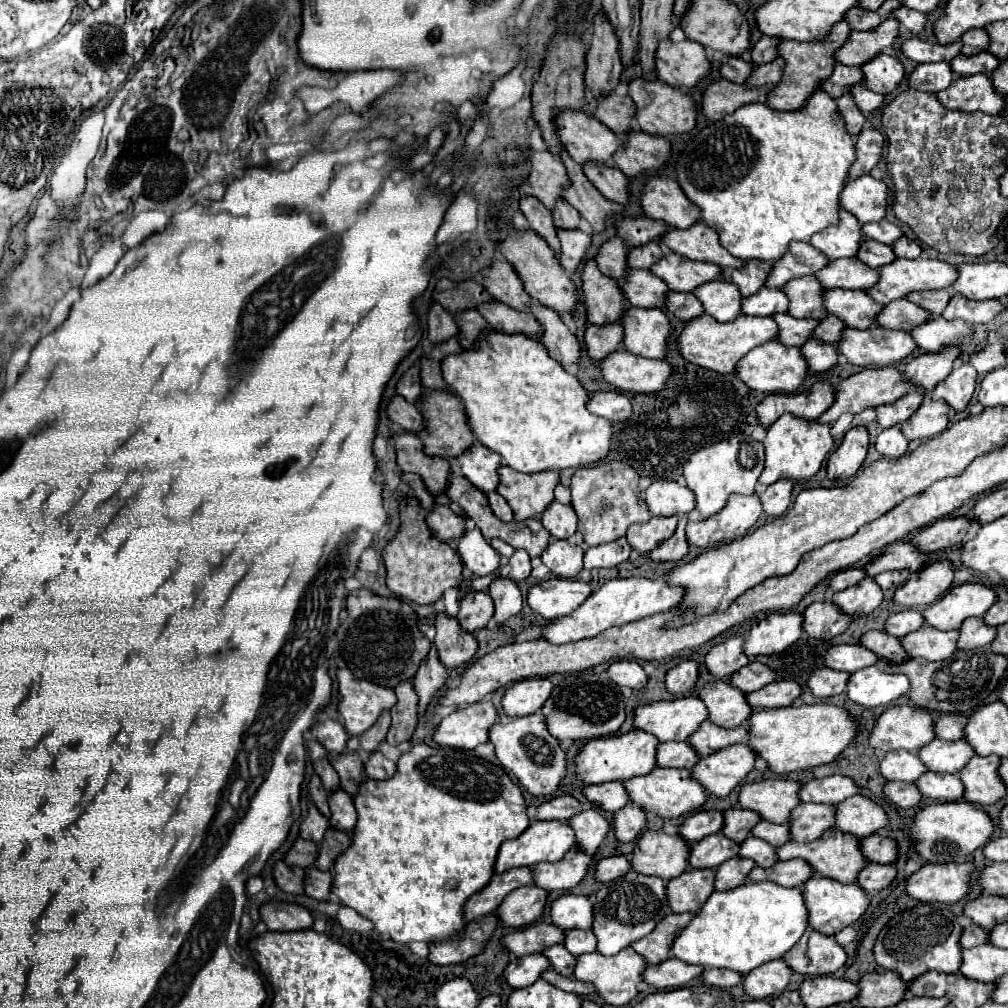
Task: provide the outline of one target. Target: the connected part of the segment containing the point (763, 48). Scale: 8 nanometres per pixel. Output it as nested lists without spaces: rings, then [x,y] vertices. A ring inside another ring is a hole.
[[[763,36],[751,50],[751,60],[753,64],[761,66],[761,64],[767,64],[767,62],[773,62],[777,58],[777,46],[779,46],[779,38],[767,38]]]

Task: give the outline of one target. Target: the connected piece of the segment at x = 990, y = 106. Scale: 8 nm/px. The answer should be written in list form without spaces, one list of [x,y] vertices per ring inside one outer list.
[[[985,74],[957,78],[947,90],[939,92],[937,96],[939,102],[949,110],[1001,114],[1005,108],[1005,96],[993,90],[993,82]]]

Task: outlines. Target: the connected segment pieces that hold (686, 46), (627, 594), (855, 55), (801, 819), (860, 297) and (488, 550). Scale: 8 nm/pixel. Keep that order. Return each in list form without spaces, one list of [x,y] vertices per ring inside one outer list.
[[[665,40],[657,48],[657,76],[669,86],[697,88],[711,74],[711,60],[697,42]]]
[[[647,578],[609,580],[599,590],[595,590],[587,598],[587,602],[581,608],[577,608],[573,614],[555,618],[547,626],[543,626],[543,638],[547,638],[551,644],[593,638],[607,628],[623,626],[623,624],[629,624],[629,622],[635,622],[635,620],[641,620],[659,612],[669,612],[671,608],[683,602],[683,596],[685,596],[685,588],[671,586],[667,580],[647,580]]]
[[[887,18],[881,26],[869,32],[853,30],[843,48],[837,50],[837,62],[845,66],[863,66],[871,58],[875,58],[883,48],[891,46],[899,36],[899,22],[895,18]]]
[[[799,804],[789,820],[793,840],[813,842],[821,838],[823,832],[835,826],[835,806],[833,804]]]
[[[835,288],[827,290],[823,300],[829,314],[839,316],[849,328],[857,330],[867,330],[873,324],[877,324],[875,318],[883,308],[879,302],[873,302],[873,298],[869,298],[865,290]]]
[[[467,530],[459,540],[459,556],[473,576],[489,576],[501,568],[501,556],[485,542],[481,530]]]

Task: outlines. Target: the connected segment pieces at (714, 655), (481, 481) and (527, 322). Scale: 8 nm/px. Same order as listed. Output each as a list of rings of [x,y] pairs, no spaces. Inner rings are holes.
[[[731,636],[725,642],[713,646],[707,656],[705,656],[705,668],[709,674],[717,678],[729,678],[737,670],[741,670],[749,660],[743,654],[743,638],[741,636]]]
[[[473,446],[469,452],[457,458],[461,464],[463,476],[477,486],[483,492],[491,492],[497,488],[499,482],[499,466],[501,466],[501,456],[491,452],[485,446]]]
[[[491,302],[477,306],[481,316],[491,324],[493,330],[501,330],[505,334],[525,334],[529,338],[537,338],[543,334],[543,326],[537,322],[533,314],[517,312],[505,304]]]

